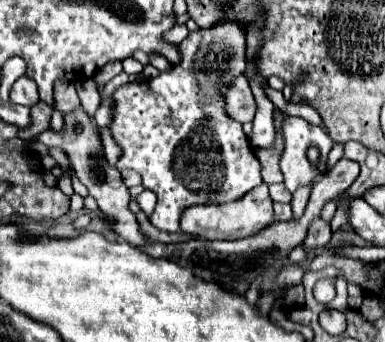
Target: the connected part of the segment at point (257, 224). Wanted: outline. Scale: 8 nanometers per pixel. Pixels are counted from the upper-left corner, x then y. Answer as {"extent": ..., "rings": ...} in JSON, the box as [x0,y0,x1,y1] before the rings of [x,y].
{"extent":[180,184,274,240],"rings":[[[260,184],[240,200],[234,200],[228,204],[200,204],[200,206],[186,208],[184,216],[180,218],[180,228],[182,232],[204,240],[240,240],[262,232],[272,222],[274,222],[272,198],[268,194],[268,186]]]}

